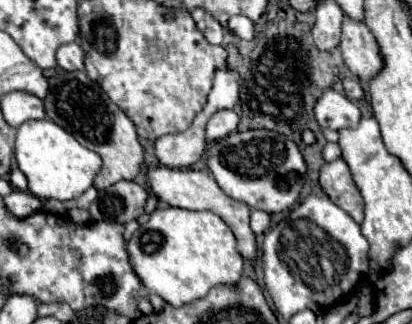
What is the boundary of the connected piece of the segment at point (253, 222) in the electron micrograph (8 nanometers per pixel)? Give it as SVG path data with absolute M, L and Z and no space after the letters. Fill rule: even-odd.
M252 210L250 214L250 228L256 236L262 236L270 228L270 214L264 210Z

